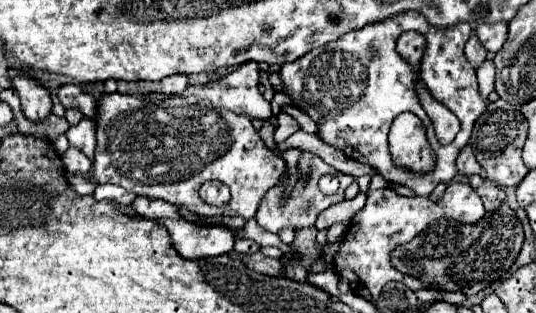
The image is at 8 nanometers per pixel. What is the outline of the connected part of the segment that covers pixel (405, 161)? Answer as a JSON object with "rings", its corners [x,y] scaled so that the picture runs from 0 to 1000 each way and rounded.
{"rings":[[[744,364],[744,377],[737,377],[726,415],[726,486],[737,530],[774,556],[797,556],[812,537],[812,486],[774,364]]]}

